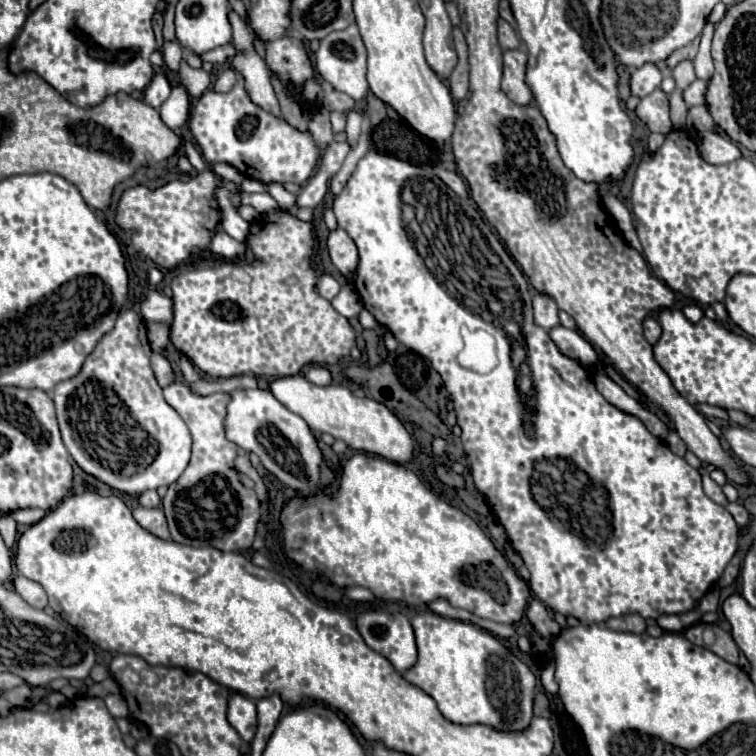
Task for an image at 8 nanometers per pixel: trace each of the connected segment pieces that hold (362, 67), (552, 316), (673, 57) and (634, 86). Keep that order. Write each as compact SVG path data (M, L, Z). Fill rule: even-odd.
M350 24L346 30L330 32L316 50L316 70L324 80L328 80L336 90L352 96L354 100L362 100L368 92L366 82L366 46L360 38L358 26Z
M546 294L534 296L534 322L536 322L536 326L540 326L546 332L560 326L558 306L550 296L546 296Z
M684 46L684 48L678 48L678 50L674 50L668 58L666 58L666 66L672 70L680 60L686 60L686 58L690 58L690 54L692 54L692 50L690 50L690 46Z
M644 64L636 68L630 76L630 90L634 96L644 98L662 82L662 72L654 64Z

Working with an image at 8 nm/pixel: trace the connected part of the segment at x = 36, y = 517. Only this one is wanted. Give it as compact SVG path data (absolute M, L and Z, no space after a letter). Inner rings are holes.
M42 509L35 510L18 510L18 512L12 512L10 514L20 528L26 528L40 521L45 516L45 511Z

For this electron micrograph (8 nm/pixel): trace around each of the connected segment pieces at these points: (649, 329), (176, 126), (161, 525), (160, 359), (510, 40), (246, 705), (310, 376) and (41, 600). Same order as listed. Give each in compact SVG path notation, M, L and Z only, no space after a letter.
M648 316L648 318L644 318L642 328L644 328L644 338L646 338L650 344L656 344L656 342L658 342L658 336L662 334L660 324L658 324L652 316Z
M178 84L176 88L172 88L170 98L160 106L160 118L162 122L172 128L172 130L180 130L186 120L188 120L188 112L190 112L190 100L188 100L188 92L182 84Z
M136 506L132 510L132 516L150 534L154 534L154 536L158 536L162 540L170 540L170 532L168 532L168 526L166 526L166 516L164 516L164 512L160 508Z
M152 354L152 370L154 370L154 376L156 376L156 380L158 380L158 384L164 388L164 386L168 386L170 382L172 382L172 378L174 378L174 372L172 372L172 366L170 366L170 362L162 356L162 354Z
M504 18L498 20L498 42L500 42L502 50L514 50L520 46L520 38L518 38L516 30Z
M234 694L228 704L228 720L230 724L234 724L242 740L252 742L258 720L256 720L256 704L250 698L242 694Z
M318 364L310 366L310 370L306 372L306 380L310 380L316 386L330 386L334 382L332 372L328 368L324 368L324 366L318 366Z
M14 576L14 590L30 604L30 606L34 606L34 608L44 608L46 604L48 604L48 598L46 598L46 592L44 592L44 588L38 584L38 582L34 582L34 580L28 580L26 576Z

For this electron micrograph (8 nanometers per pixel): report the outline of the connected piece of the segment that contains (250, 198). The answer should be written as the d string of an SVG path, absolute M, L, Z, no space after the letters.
M242 194L242 204L250 204L254 206L260 214L266 214L266 212L274 212L274 210L280 210L278 202L270 196L270 194Z

